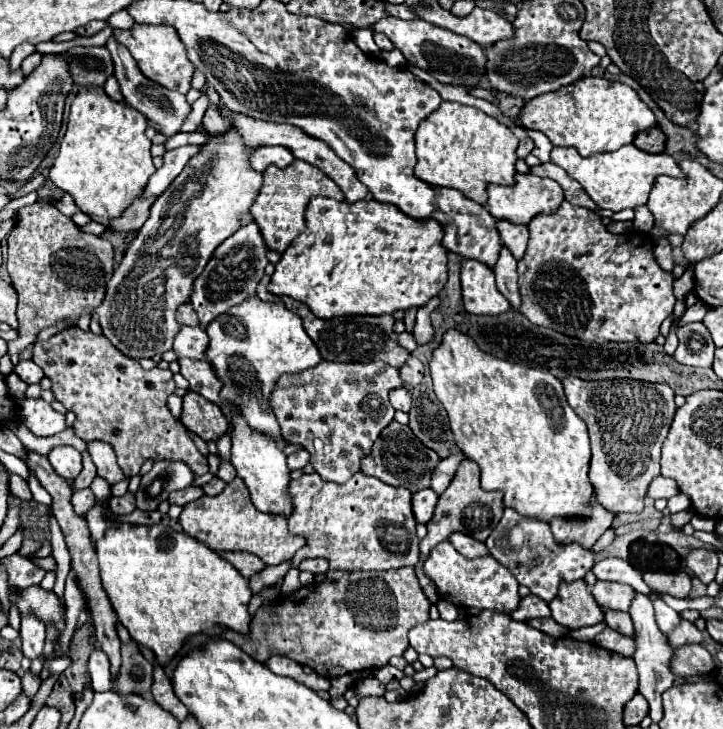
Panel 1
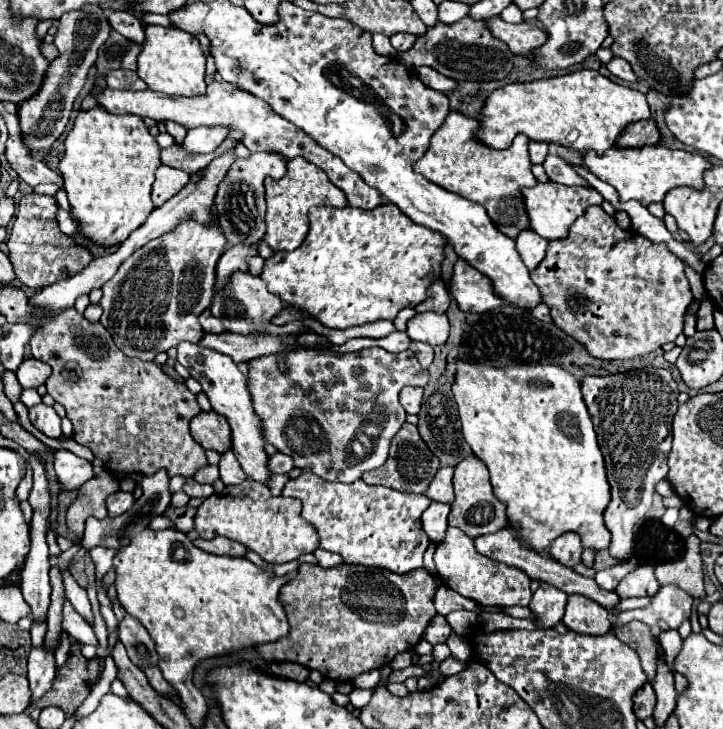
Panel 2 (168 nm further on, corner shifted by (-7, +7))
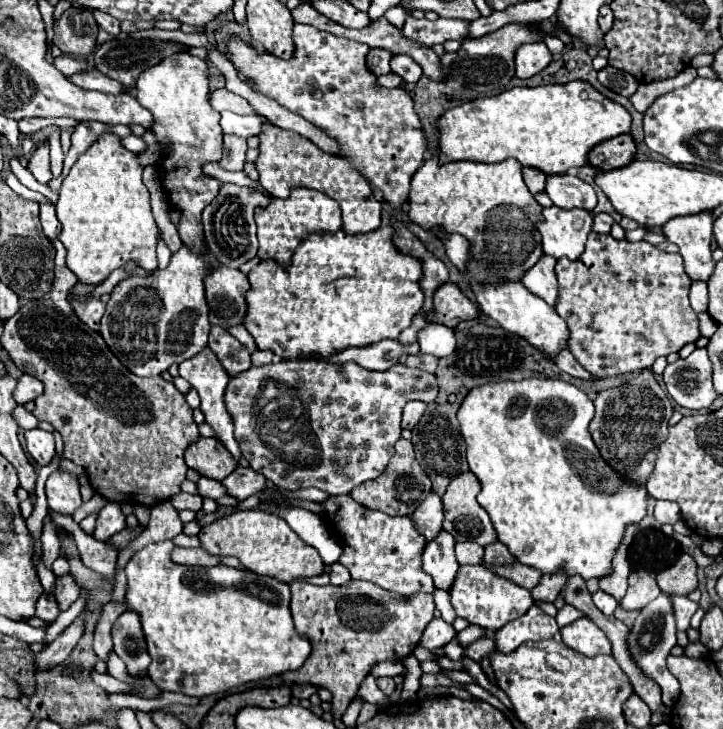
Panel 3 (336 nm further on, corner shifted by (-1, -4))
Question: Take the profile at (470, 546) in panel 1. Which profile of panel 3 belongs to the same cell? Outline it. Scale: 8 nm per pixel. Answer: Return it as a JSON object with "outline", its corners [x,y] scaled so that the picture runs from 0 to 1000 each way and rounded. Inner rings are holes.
{"outline":[[[678,745],[669,753],[669,772],[672,775],[689,775],[689,772],[703,772],[703,770],[714,770],[714,767],[708,767],[705,756],[700,756],[700,750],[694,750],[694,745]]]}

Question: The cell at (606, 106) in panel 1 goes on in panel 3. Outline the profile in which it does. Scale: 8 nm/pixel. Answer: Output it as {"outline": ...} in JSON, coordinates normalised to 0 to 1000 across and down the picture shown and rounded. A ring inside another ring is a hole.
{"outline":[[[805,111],[783,117],[752,117],[739,122],[711,119],[692,130],[661,133],[620,150],[603,169],[603,204],[609,224],[689,224],[711,215],[725,229],[739,229],[752,240],[777,240],[791,229],[811,226],[813,218],[813,226],[830,235],[844,235],[858,232],[877,218],[880,199],[874,185],[869,185],[871,169],[871,155],[860,144],[844,139]]]}

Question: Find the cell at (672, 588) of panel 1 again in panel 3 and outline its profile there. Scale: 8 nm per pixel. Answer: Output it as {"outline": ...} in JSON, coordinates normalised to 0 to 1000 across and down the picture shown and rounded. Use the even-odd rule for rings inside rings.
{"outline":[[[943,761],[929,778],[910,786],[910,802],[924,816],[952,816],[965,805],[963,772],[954,761]]]}

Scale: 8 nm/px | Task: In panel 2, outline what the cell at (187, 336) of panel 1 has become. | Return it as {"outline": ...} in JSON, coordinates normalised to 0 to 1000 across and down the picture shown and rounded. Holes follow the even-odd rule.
{"outline":[[[285,455],[274,472],[318,488],[326,499],[357,491],[357,488],[376,486],[382,483],[382,477],[387,477],[387,466],[379,466],[379,461],[349,464],[349,461],[326,461],[318,455],[307,455],[307,458]]]}

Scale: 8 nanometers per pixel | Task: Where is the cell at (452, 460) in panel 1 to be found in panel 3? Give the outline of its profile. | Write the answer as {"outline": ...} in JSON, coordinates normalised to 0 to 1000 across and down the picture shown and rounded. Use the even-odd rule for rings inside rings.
{"outline":[[[595,676],[570,706],[575,726],[581,728],[581,734],[586,734],[589,742],[598,742],[611,728],[611,712],[611,684],[600,676]]]}

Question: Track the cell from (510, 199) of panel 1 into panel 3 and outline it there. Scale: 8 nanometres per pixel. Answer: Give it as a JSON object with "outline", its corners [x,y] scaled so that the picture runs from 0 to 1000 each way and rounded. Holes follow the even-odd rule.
{"outline":[[[758,284],[752,287],[752,306],[744,311],[750,317],[750,342],[755,350],[763,350],[769,355],[786,353],[786,355],[799,355],[808,347],[808,333],[813,328],[813,320],[819,317],[819,295],[813,289],[777,289],[772,284]]]}

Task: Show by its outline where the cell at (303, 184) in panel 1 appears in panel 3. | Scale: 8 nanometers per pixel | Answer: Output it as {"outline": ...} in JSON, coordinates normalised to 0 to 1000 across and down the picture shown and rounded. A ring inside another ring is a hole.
{"outline":[[[407,259],[407,265],[401,265],[398,273],[376,273],[371,284],[357,289],[354,309],[357,309],[357,333],[360,333],[357,353],[376,355],[387,366],[398,366],[409,339],[420,331],[420,325],[432,320],[465,320],[473,309],[473,300],[470,300],[470,284],[467,278],[462,278],[462,273],[451,273],[440,262]]]}

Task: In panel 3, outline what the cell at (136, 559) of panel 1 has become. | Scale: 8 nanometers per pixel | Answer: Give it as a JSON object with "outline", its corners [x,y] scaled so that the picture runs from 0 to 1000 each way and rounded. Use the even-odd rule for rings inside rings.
{"outline":[[[238,742],[207,745],[194,753],[172,778],[177,789],[174,827],[196,849],[196,863],[205,882],[210,909],[205,915],[207,931],[221,948],[285,956],[313,951],[337,937],[385,929],[396,920],[409,920],[432,896],[429,877],[415,871],[401,844],[401,805],[376,791],[360,791],[340,781],[299,778],[260,778],[235,770]]]}

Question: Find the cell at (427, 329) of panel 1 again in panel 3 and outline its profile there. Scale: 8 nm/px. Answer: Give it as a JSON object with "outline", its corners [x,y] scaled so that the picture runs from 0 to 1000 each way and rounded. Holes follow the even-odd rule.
{"outline":[[[592,443],[578,457],[578,471],[584,476],[584,484],[600,487],[600,490],[617,490],[631,479],[628,454],[603,443]]]}

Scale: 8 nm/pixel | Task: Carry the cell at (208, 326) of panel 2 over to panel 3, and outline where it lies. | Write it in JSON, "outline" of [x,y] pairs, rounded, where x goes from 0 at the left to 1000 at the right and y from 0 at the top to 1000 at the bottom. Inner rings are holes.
{"outline":[[[293,449],[288,473],[299,484],[299,490],[304,492],[318,517],[326,517],[335,509],[346,506],[346,481],[329,465],[324,465],[313,451]]]}

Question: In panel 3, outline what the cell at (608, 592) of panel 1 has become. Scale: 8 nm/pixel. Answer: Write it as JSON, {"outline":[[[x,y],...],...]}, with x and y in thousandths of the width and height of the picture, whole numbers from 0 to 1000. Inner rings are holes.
{"outline":[[[882,781],[882,783],[871,786],[871,791],[869,791],[869,813],[858,824],[858,830],[863,835],[888,835],[899,824],[905,824],[913,813],[916,811],[913,811],[913,805],[907,800],[907,789],[893,783],[893,781]]]}

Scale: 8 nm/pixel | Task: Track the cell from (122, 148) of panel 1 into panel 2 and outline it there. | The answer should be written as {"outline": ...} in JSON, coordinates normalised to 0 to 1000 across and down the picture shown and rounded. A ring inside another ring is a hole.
{"outline":[[[138,145],[124,151],[111,151],[108,162],[89,192],[89,214],[83,217],[80,236],[89,244],[89,258],[100,283],[100,296],[111,305],[111,316],[141,337],[155,337],[172,332],[183,316],[188,316],[210,291],[213,280],[207,274],[207,261],[216,247],[216,233],[221,222],[221,203],[216,189],[207,184],[199,165],[188,156],[155,156]]]}

